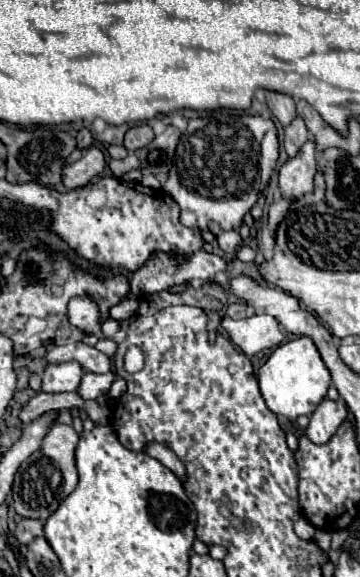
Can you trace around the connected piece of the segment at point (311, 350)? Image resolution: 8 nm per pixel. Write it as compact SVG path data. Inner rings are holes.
M301 336L287 344L281 344L269 356L269 360L259 368L257 380L259 380L261 396L267 404L267 408L273 414L285 416L291 422L303 414L305 416L313 414L313 410L319 406L319 402L327 396L327 390L331 384L329 370L325 368L313 340L307 336Z

